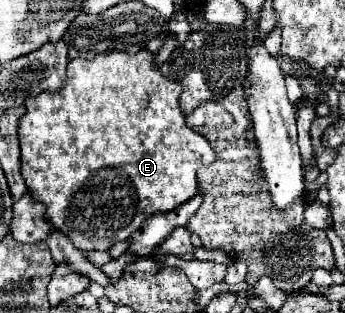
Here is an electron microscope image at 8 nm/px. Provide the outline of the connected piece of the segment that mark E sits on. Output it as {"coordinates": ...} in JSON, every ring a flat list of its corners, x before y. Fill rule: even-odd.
{"coordinates":[[111,50,111,52,103,52,97,54,93,60,83,60,83,58,75,58,67,64,67,82,61,88,59,94,41,94,35,98,25,100,25,116,19,120,19,144,21,144,21,174,23,180,31,192,31,196,39,202,45,204,45,218,57,228,61,230,65,236,69,236,69,240,75,244,75,248,79,250,109,250,115,242,127,240,133,232,137,232,137,228,141,228,141,224,155,212,171,212,177,206,181,206,185,200,189,200,191,196,197,194,199,184,197,184,197,170,203,164,211,164,215,160,215,154,209,146,209,142,199,134,189,130,189,126,185,124,185,114,179,106,179,94,181,94,181,84,165,78,157,66,153,64,153,60,143,58,143,52,139,54,127,54,127,52,119,52,119,50]]}

